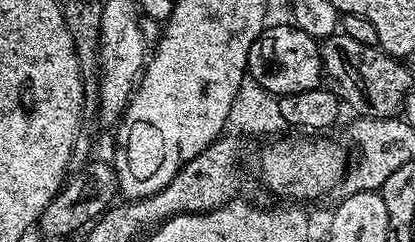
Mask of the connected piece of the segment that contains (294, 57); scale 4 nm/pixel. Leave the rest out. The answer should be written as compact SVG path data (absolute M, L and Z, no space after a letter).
M292 25L266 26L261 36L251 45L247 75L263 89L278 97L320 87L323 83L323 72L318 40Z

